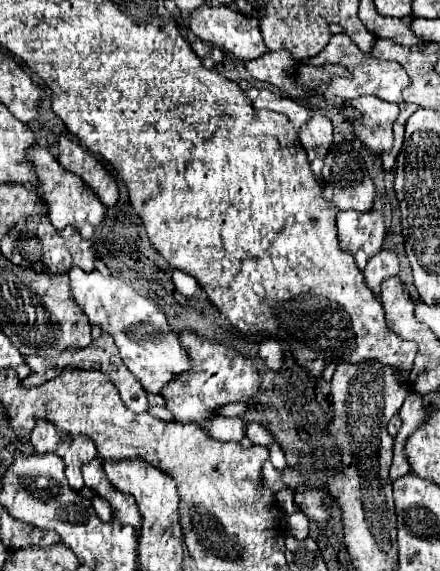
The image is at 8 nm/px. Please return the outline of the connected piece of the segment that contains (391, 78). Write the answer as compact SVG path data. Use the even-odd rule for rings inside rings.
M335 34L327 48L321 50L317 56L313 56L311 60L305 60L303 64L313 64L313 66L323 66L323 64L337 64L337 66L345 66L353 78L333 78L327 84L321 84L319 90L325 94L325 98L333 98L333 96L341 96L345 100L353 100L357 96L367 96L373 94L377 98L383 98L387 102L395 102L401 104L403 102L403 90L409 86L409 76L403 72L401 64L397 62L389 62L389 60L377 60L369 54L363 54L349 36L345 34Z

